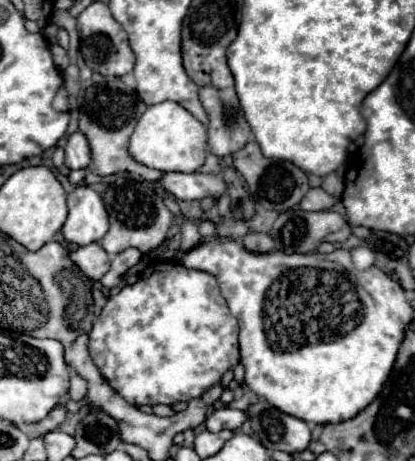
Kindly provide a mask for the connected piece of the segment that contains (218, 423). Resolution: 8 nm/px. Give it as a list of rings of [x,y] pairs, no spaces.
[[[222,406],[222,408],[216,408],[208,414],[204,426],[206,430],[210,432],[220,432],[224,428],[228,430],[238,430],[242,426],[242,422],[246,420],[246,414],[240,412],[240,410],[234,410],[230,406]]]

